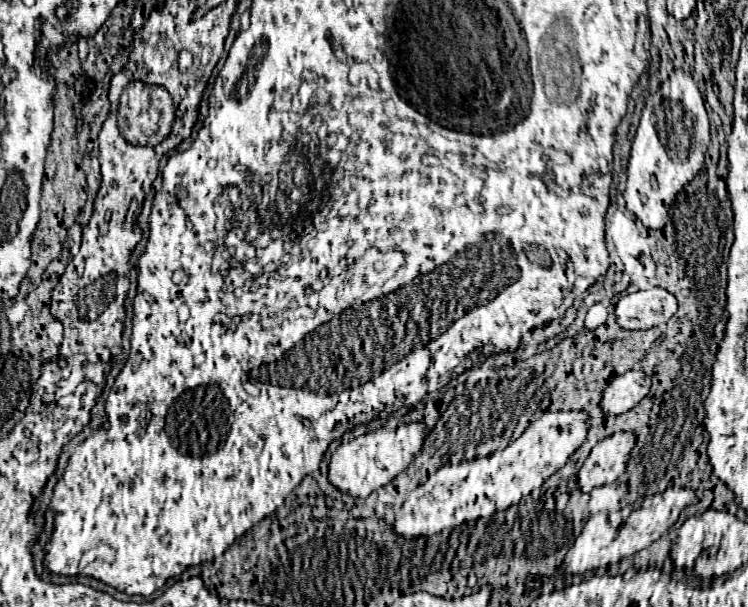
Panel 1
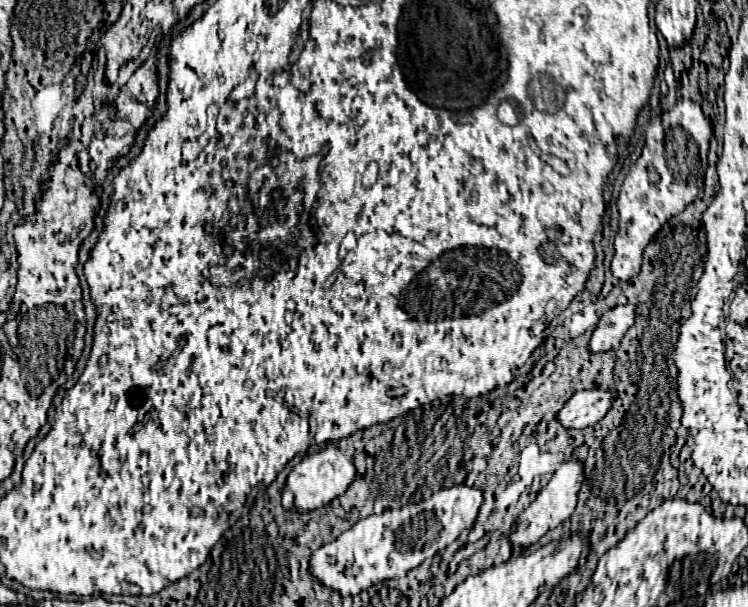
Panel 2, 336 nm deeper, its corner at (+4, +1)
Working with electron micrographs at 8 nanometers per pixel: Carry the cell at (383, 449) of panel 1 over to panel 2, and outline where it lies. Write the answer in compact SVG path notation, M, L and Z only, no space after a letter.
M329 444L321 452L305 456L291 470L291 474L287 476L287 482L285 482L285 490L293 492L293 496L295 496L293 498L293 510L299 512L299 514L305 514L309 510L327 506L333 498L341 496L349 488L349 484L353 482L353 478L355 478L355 466L353 466L353 462L347 460L345 454L335 444Z

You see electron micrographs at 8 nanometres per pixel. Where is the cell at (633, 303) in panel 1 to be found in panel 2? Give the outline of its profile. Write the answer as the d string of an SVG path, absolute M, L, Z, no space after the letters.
M625 304L625 306L615 306L609 312L605 312L589 340L589 350L599 354L599 352L609 352L615 350L617 344L621 342L623 334L627 328L635 322L635 306Z

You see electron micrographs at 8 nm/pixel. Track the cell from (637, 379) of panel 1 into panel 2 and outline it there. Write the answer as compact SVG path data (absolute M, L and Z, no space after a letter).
M583 390L575 392L565 406L557 412L563 428L587 428L597 424L611 408L611 392L605 390Z

